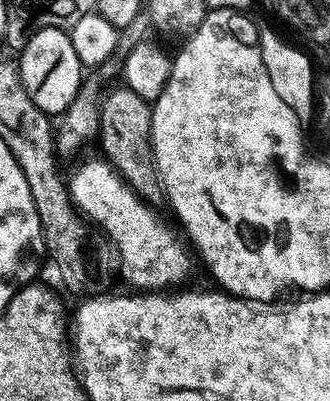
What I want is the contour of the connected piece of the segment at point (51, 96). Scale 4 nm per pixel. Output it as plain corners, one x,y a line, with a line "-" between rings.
43,28
35,32
19,52
19,58
23,88
27,90
36,108
50,116
64,115
83,90
81,86
83,67
79,56
75,56
75,47
71,45
68,33
59,28

